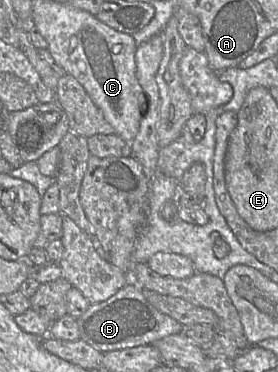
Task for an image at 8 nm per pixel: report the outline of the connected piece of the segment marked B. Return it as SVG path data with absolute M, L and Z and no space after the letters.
M129 281L108 300L90 305L77 319L80 339L106 353L154 344L167 336L179 334L183 325L153 307L144 297L142 290L134 281Z

